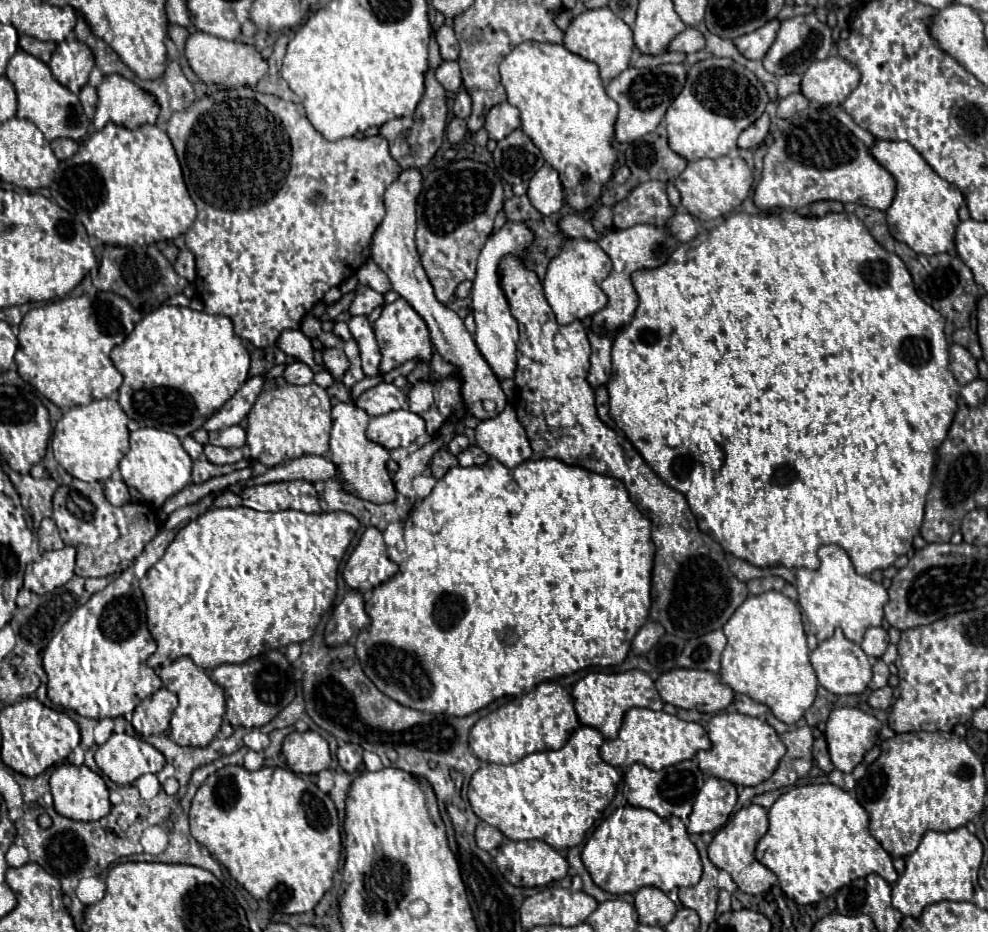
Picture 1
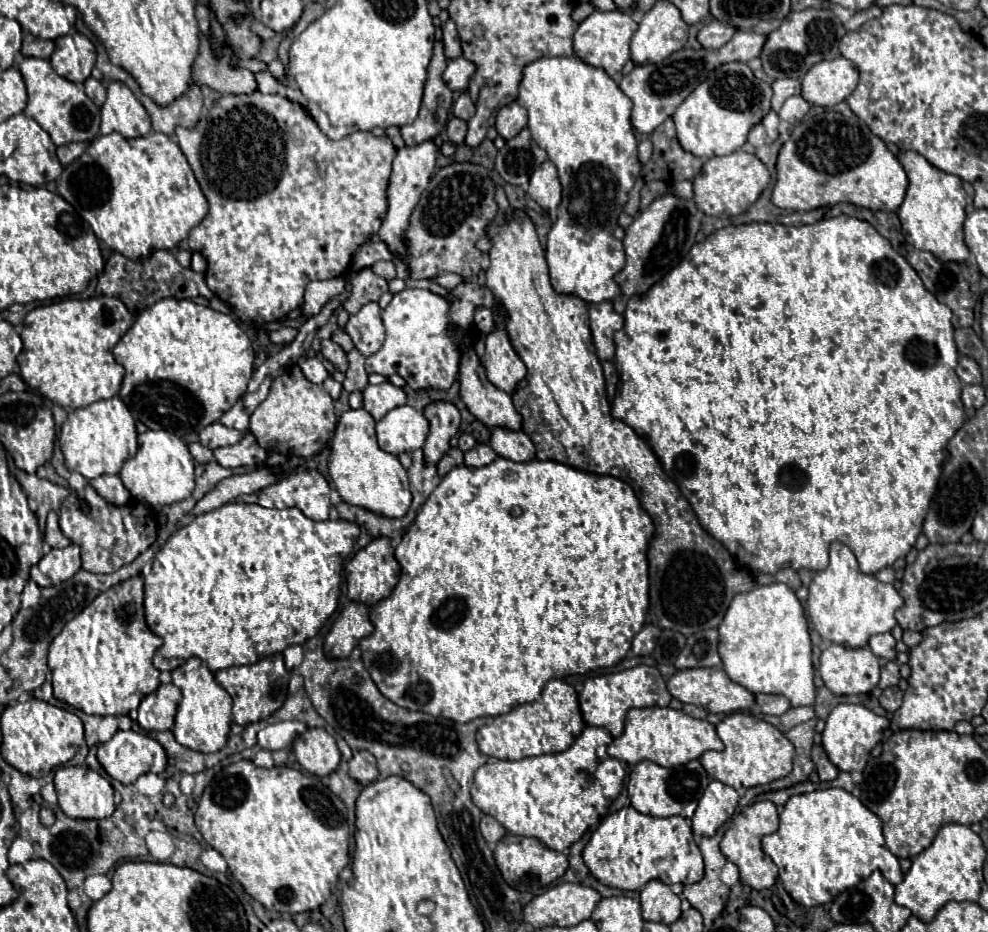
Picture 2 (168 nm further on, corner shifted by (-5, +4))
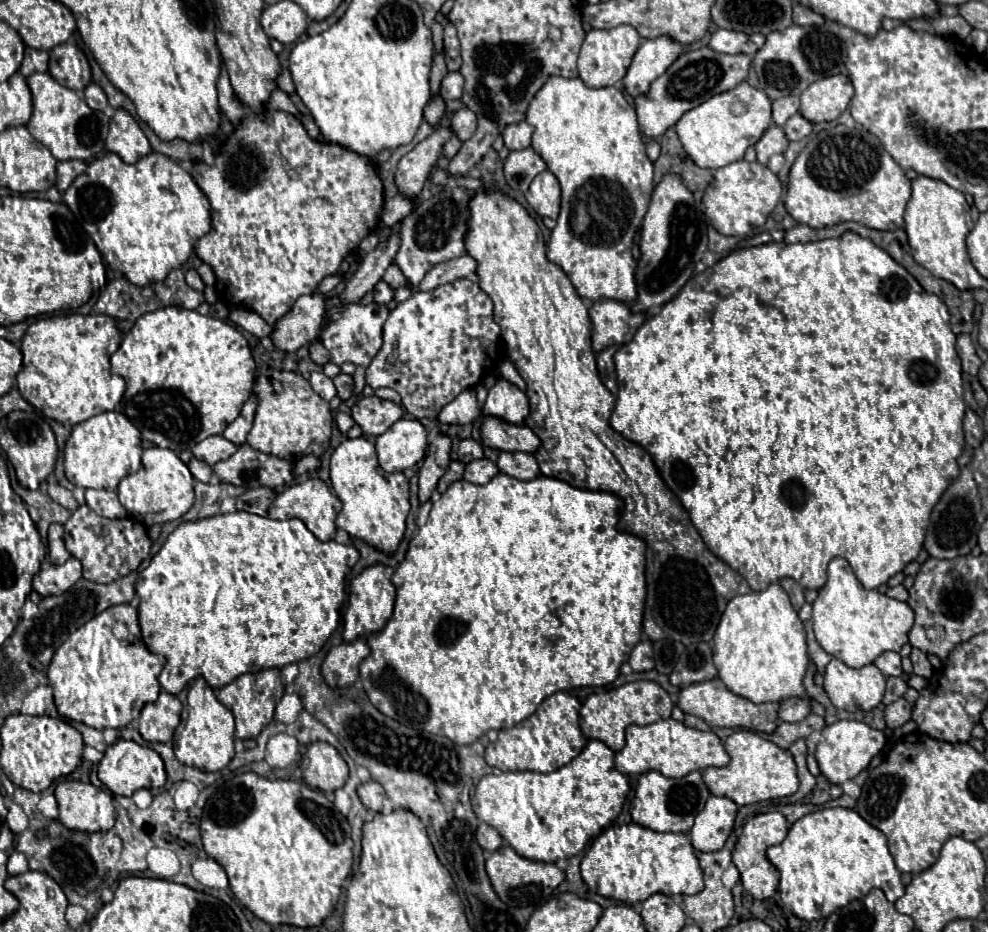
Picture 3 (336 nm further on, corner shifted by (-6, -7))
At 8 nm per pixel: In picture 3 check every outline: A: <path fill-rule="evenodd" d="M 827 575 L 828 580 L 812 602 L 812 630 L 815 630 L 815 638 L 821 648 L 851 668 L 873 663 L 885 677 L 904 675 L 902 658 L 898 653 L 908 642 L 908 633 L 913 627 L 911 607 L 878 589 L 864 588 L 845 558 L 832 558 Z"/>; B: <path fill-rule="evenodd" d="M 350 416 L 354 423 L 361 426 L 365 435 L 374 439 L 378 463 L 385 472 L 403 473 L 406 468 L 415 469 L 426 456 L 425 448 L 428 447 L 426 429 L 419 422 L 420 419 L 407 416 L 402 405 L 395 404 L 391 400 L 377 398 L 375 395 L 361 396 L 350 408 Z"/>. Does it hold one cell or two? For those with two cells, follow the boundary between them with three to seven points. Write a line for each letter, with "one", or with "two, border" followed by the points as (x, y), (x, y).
A: two, border (898, 652), (893, 650), (883, 651), (873, 662)
B: two, border (406, 415), (397, 419), (385, 431), (373, 438)

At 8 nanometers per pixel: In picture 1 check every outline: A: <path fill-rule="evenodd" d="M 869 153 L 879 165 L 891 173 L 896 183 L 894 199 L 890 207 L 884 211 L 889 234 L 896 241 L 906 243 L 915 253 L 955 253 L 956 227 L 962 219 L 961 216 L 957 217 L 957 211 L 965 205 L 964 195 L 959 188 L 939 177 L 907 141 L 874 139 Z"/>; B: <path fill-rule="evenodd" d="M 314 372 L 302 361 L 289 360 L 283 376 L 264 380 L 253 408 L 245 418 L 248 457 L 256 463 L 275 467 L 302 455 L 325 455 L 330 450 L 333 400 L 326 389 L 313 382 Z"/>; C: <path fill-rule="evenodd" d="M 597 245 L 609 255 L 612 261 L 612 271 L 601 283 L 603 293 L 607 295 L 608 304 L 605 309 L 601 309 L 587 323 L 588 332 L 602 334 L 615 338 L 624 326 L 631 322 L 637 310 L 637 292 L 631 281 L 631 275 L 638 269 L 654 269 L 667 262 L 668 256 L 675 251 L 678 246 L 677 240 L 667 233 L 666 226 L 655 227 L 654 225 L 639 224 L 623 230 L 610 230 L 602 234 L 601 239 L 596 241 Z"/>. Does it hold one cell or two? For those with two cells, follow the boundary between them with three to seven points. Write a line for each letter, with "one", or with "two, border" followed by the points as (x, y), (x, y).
A: one
B: two, border (282, 377), (292, 384), (301, 385), (312, 382)
C: one

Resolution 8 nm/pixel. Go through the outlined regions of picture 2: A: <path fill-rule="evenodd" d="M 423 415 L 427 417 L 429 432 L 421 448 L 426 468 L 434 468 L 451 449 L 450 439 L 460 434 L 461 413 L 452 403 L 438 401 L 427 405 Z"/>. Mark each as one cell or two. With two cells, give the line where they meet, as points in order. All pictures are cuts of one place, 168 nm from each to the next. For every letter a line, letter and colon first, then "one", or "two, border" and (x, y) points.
A: one

